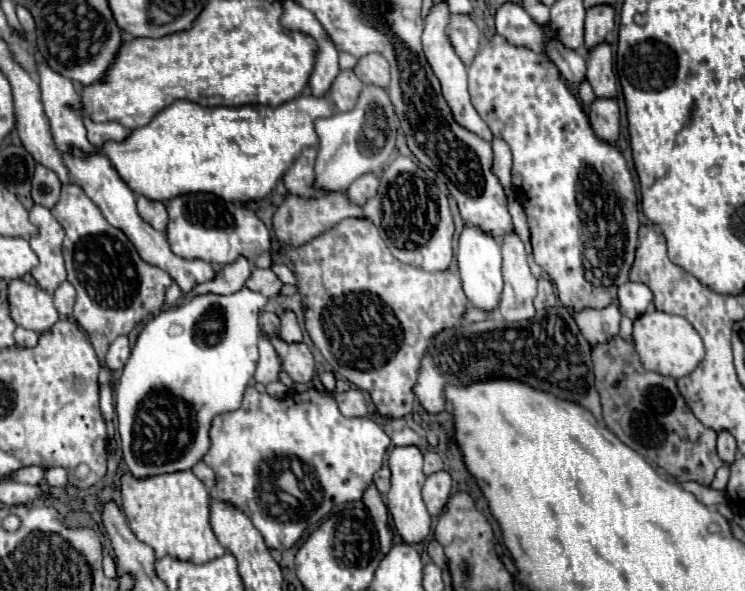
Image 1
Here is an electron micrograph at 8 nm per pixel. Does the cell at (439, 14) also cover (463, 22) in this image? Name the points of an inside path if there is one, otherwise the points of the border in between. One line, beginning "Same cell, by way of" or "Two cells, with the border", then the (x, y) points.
Two cells, with the border (451, 14), (451, 22), (447, 29), (448, 38), (456, 54), (458, 54), (460, 60), (467, 67)

